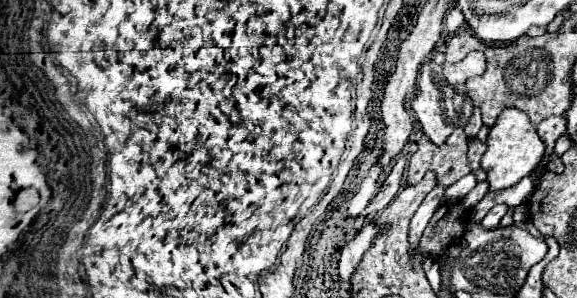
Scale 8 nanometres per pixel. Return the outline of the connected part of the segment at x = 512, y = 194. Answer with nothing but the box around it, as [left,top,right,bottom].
[474,177,534,219]

